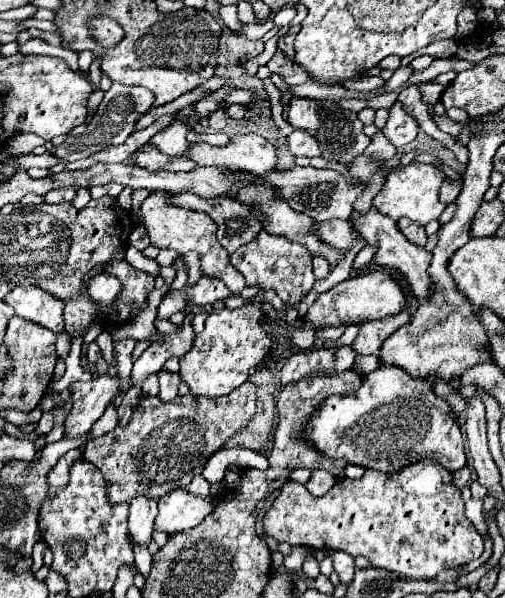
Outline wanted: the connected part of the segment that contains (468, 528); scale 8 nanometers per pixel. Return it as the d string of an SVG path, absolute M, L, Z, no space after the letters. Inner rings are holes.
M420 460L418 464L410 464L406 470L396 474L366 470L358 480L342 478L322 498L310 496L304 484L290 480L284 484L272 508L266 512L264 532L276 542L288 542L290 546L344 550L352 556L364 556L374 568L386 568L406 580L434 580L440 570L468 564L470 560L480 558L484 552L482 536L464 516L464 500L460 490L452 484L452 474L432 460Z

